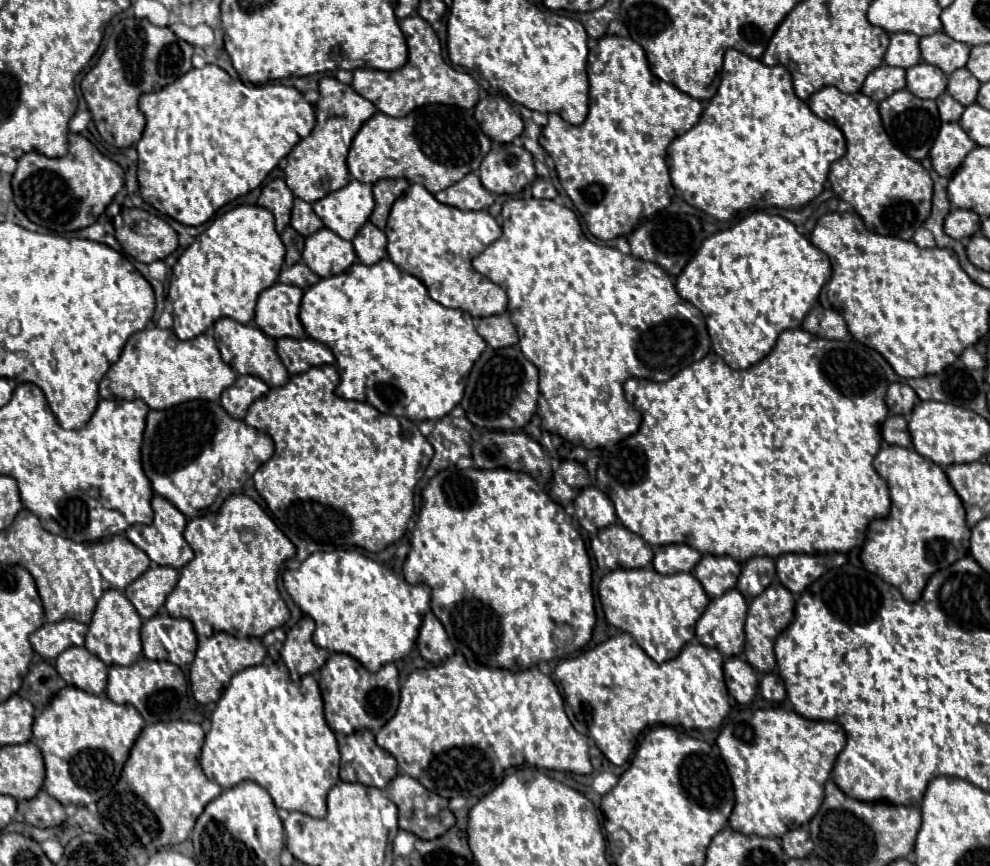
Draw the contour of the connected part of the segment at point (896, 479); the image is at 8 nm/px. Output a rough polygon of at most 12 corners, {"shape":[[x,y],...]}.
{"shape":[[886,446],[892,510],[870,524],[868,572],[916,602],[968,554],[960,496],[938,464]]}

